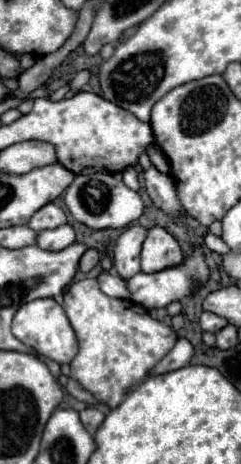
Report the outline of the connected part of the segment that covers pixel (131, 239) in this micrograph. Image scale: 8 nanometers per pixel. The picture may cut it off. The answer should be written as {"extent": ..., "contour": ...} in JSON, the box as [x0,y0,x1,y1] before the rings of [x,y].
{"extent":[113,225,147,279],"contour":[[[131,225],[119,235],[115,249],[113,249],[113,267],[117,269],[117,273],[123,279],[129,279],[141,271],[139,269],[139,253],[141,253],[145,235],[147,235],[147,231],[139,225]]]}

